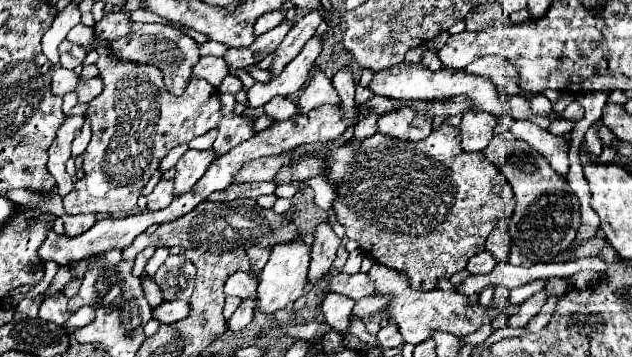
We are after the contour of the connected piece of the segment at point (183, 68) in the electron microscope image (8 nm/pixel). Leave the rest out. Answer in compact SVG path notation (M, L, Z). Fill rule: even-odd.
M133 22L129 36L123 36L121 40L107 40L109 48L113 48L113 56L117 60L133 60L135 64L153 64L163 72L165 86L173 94L181 94L191 78L191 68L199 60L199 44L187 36L181 28L173 28L169 24L139 24Z

